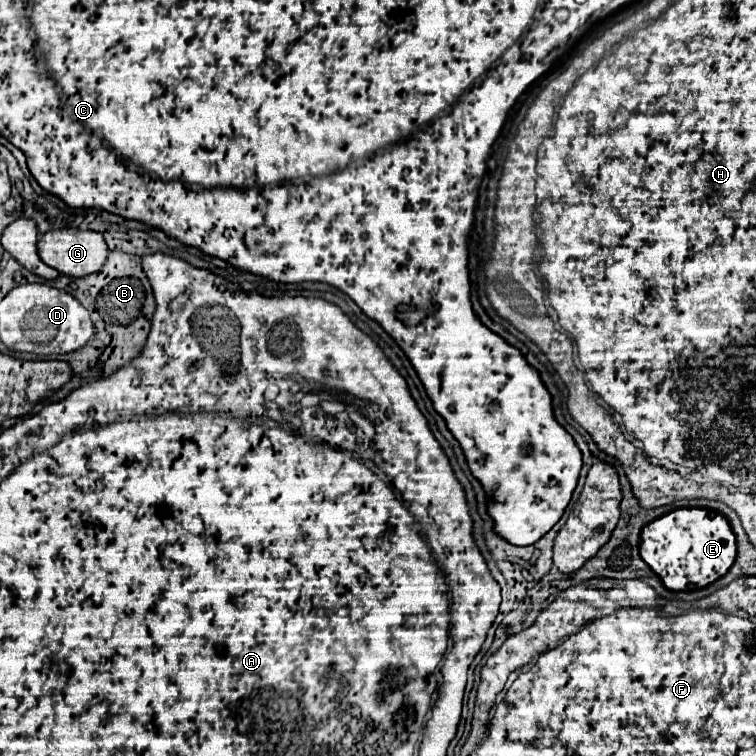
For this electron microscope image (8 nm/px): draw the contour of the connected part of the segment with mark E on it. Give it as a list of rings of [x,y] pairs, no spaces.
[[[680,508],[650,522],[642,530],[640,556],[668,590],[706,588],[722,578],[734,564],[736,536],[728,520],[718,512],[706,508]]]

